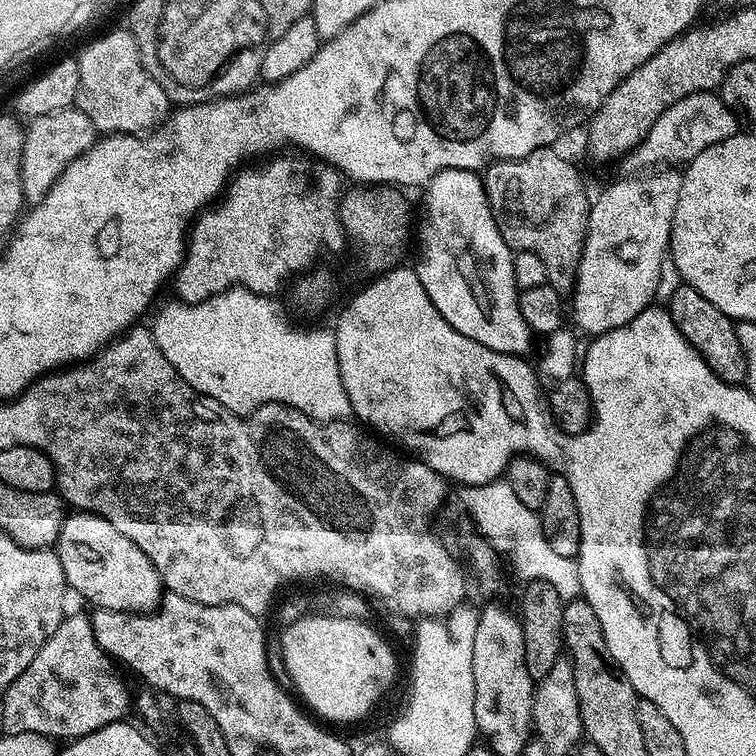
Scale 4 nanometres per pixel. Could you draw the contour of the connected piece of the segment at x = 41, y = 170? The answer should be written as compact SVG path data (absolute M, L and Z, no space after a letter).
M63 108L54 114L42 114L31 117L24 130L22 146L22 194L29 205L34 205L54 186L54 182L90 146L95 144L98 133L90 118L82 114L79 108Z

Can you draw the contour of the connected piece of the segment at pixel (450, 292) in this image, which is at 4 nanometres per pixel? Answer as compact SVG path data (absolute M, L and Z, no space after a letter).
M451 168L440 171L425 187L427 218L420 228L420 262L416 264L419 281L435 309L450 326L488 349L523 357L534 339L534 333L519 308L515 255L504 242L487 200L483 179L476 173Z

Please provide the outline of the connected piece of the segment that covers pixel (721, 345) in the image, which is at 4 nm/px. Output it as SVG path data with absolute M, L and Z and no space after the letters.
M681 283L679 286L671 289L672 296L666 301L668 312L674 318L674 326L698 350L698 354L710 366L718 378L722 378L728 384L743 385L748 379L748 367L746 366L746 354L738 342L736 333L736 324L714 306L714 302L706 302L698 290L694 290L689 284Z

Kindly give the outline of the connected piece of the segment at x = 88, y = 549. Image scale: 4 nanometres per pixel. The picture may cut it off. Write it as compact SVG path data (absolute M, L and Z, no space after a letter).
M75 511L69 513L63 522L54 551L62 564L64 581L95 609L110 609L115 612L152 612L159 607L163 600L164 587L160 575L155 570L146 554L131 542L130 538L118 534L118 530L100 515L92 512Z

